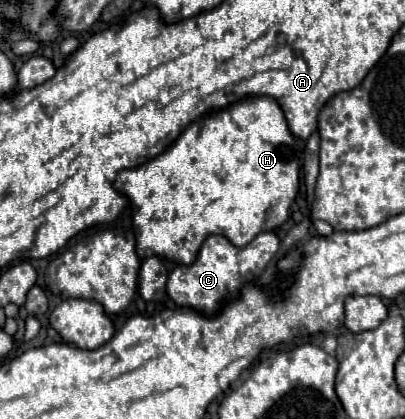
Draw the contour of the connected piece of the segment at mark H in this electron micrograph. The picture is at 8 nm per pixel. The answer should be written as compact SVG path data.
M251 97L251 99L243 99L239 103L233 103L229 105L227 109L223 111L213 111L213 113L207 113L205 117L201 117L199 121L191 123L183 133L181 137L167 149L163 151L161 155L157 155L155 159L147 161L145 165L137 167L137 169L127 169L127 171L121 171L113 183L113 187L123 195L127 197L129 205L131 205L131 215L133 215L133 231L137 233L137 255L143 259L147 255L155 255L155 257L163 257L163 259L169 259L173 263L179 263L179 265L191 265L199 253L199 247L201 243L209 237L209 235L223 235L227 237L235 247L245 247L255 235L259 235L261 231L273 231L277 229L279 225L283 225L289 217L289 207L297 195L297 189L299 189L299 147L297 147L297 141L295 137L291 135L291 131L287 129L287 121L283 117L283 111L281 107L277 105L275 99L271 97Z

